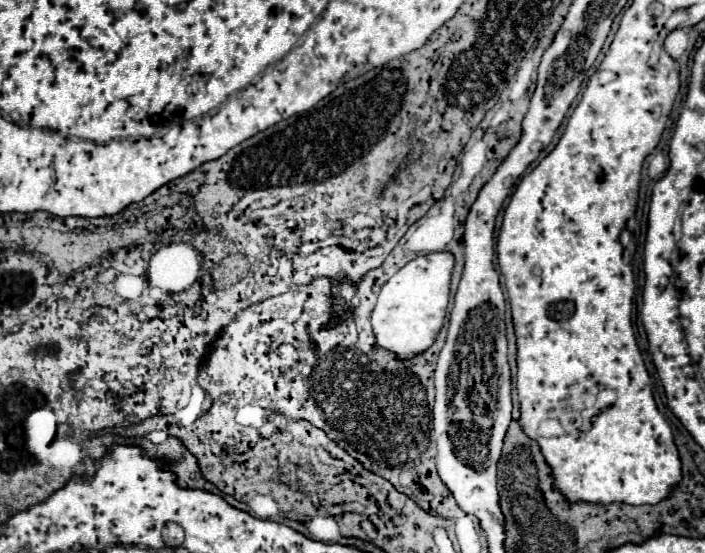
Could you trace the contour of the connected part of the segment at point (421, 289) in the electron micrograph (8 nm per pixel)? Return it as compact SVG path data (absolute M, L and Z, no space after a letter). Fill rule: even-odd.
M451 252L417 256L383 286L377 306L371 314L375 348L385 348L397 354L399 360L409 360L433 346L447 314L453 266L455 256Z

